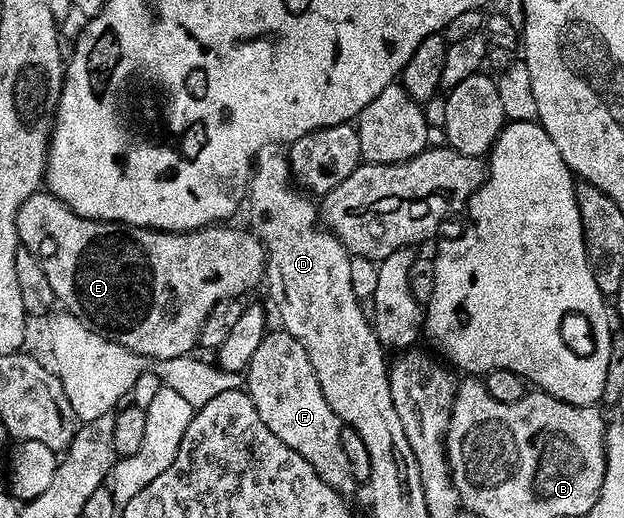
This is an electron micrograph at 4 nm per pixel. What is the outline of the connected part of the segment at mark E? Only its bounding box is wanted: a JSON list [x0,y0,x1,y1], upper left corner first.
[17,193,267,364]

